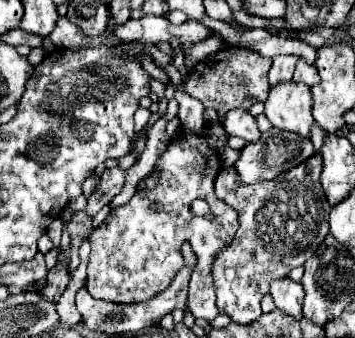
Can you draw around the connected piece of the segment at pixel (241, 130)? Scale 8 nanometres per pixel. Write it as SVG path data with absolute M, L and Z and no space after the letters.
M245 110L227 112L227 116L223 120L223 130L229 136L239 136L239 138L243 138L247 142L257 142L261 138L261 132L257 128L255 118Z

